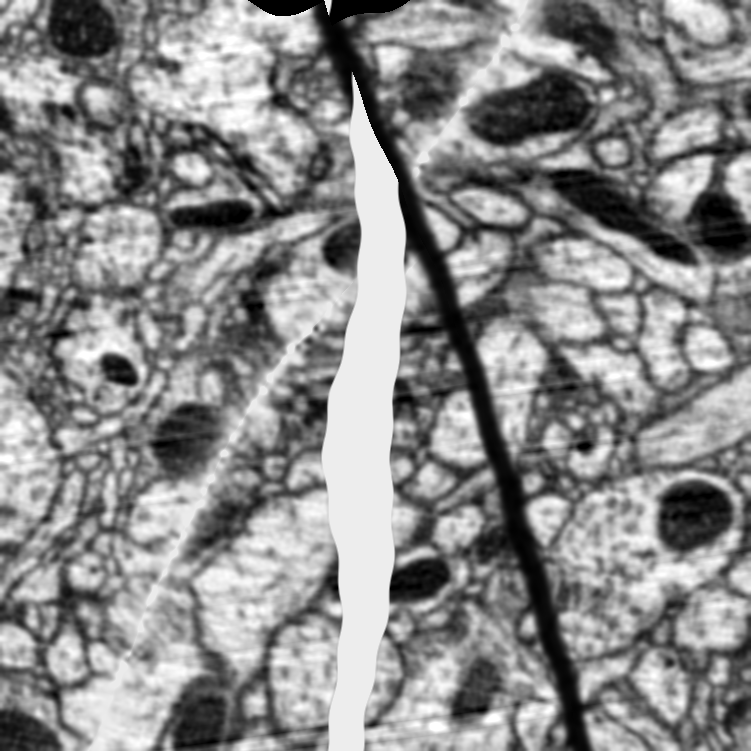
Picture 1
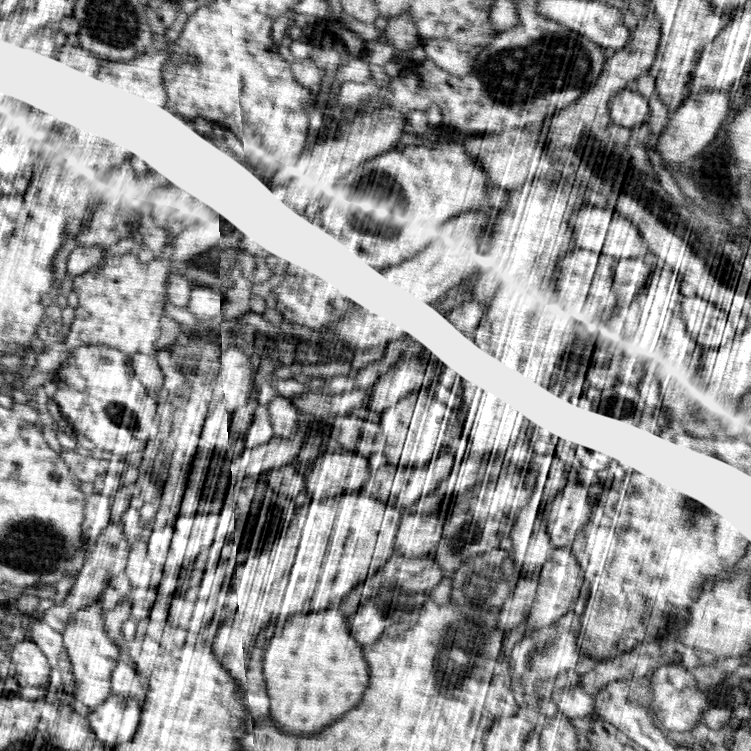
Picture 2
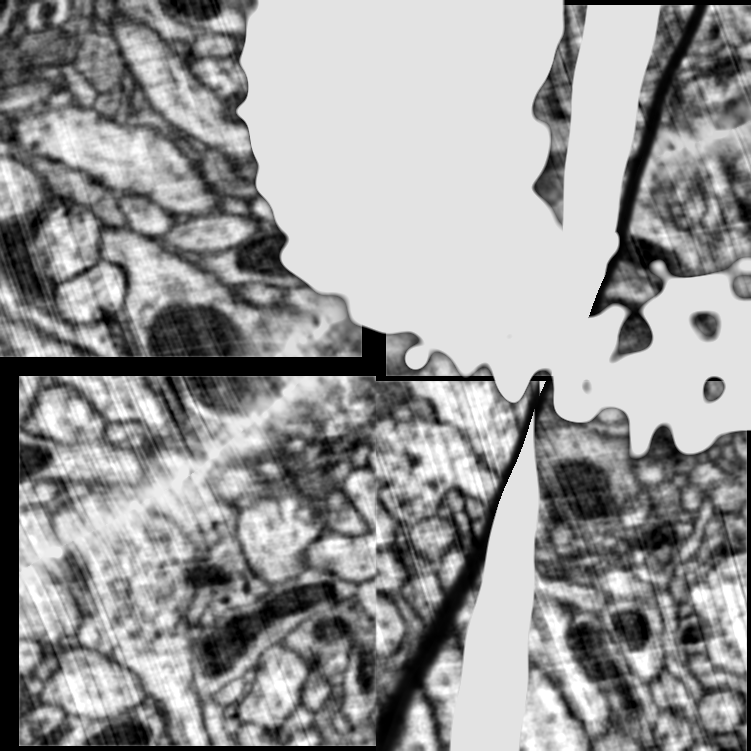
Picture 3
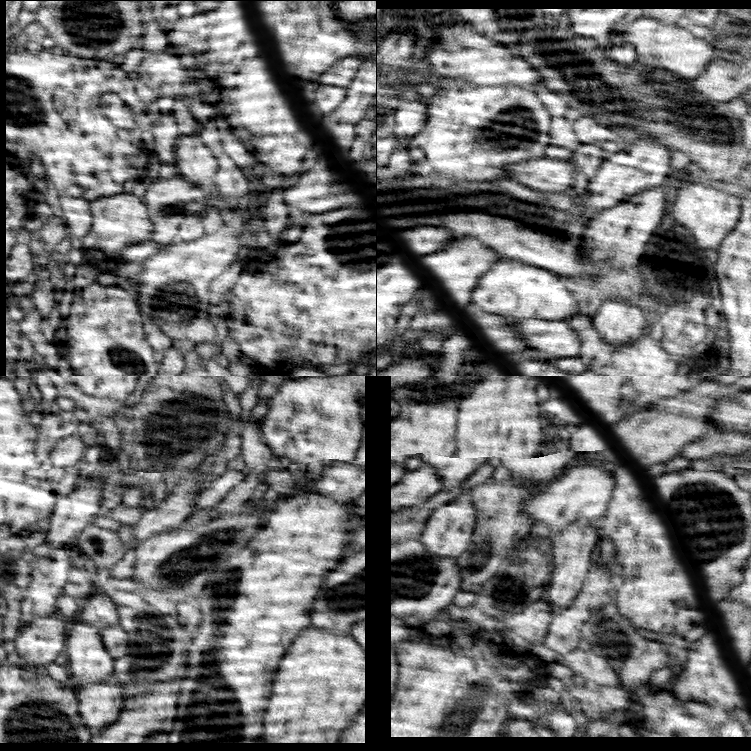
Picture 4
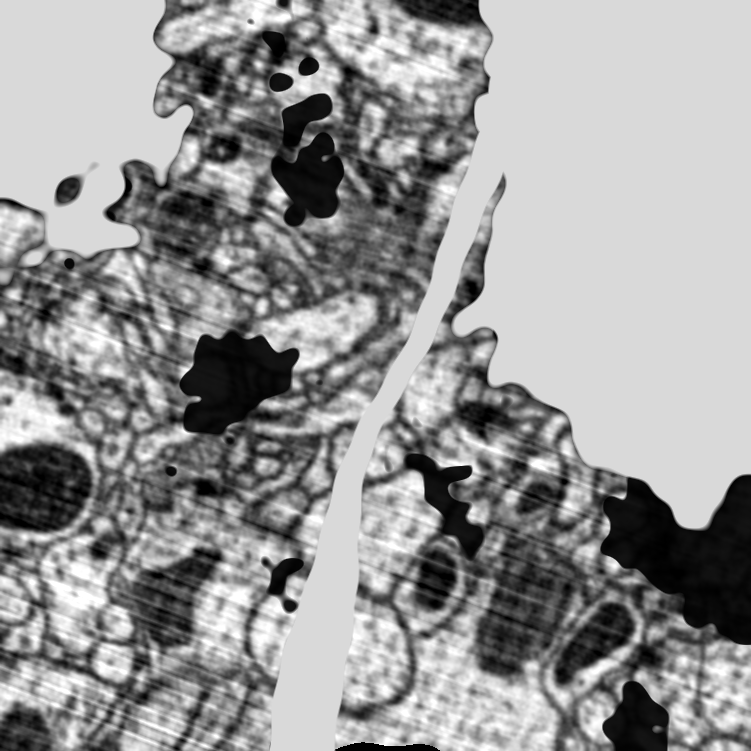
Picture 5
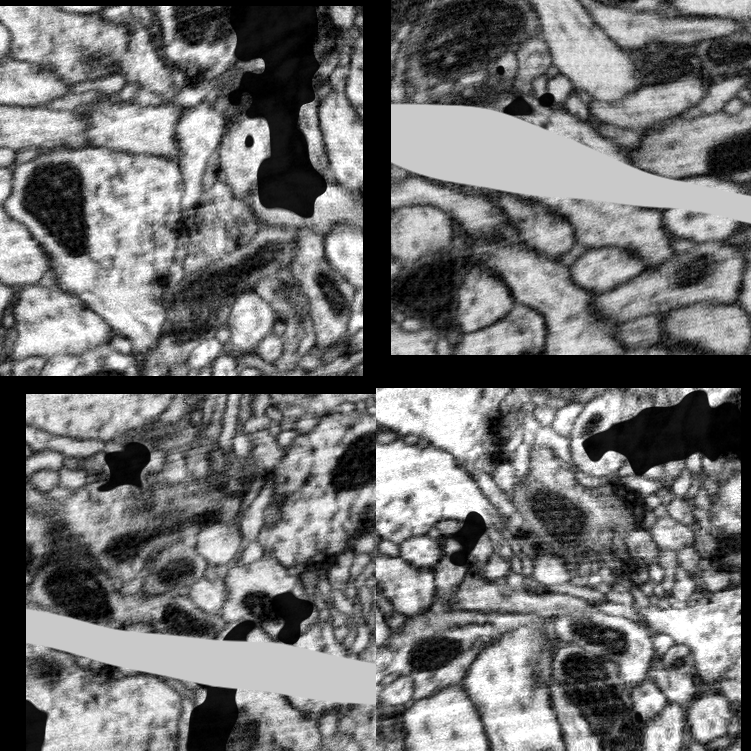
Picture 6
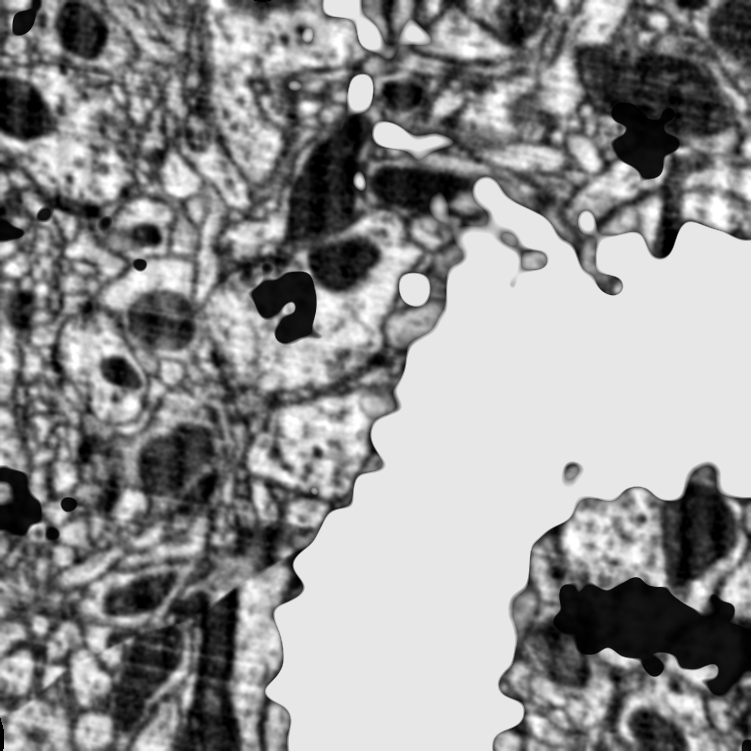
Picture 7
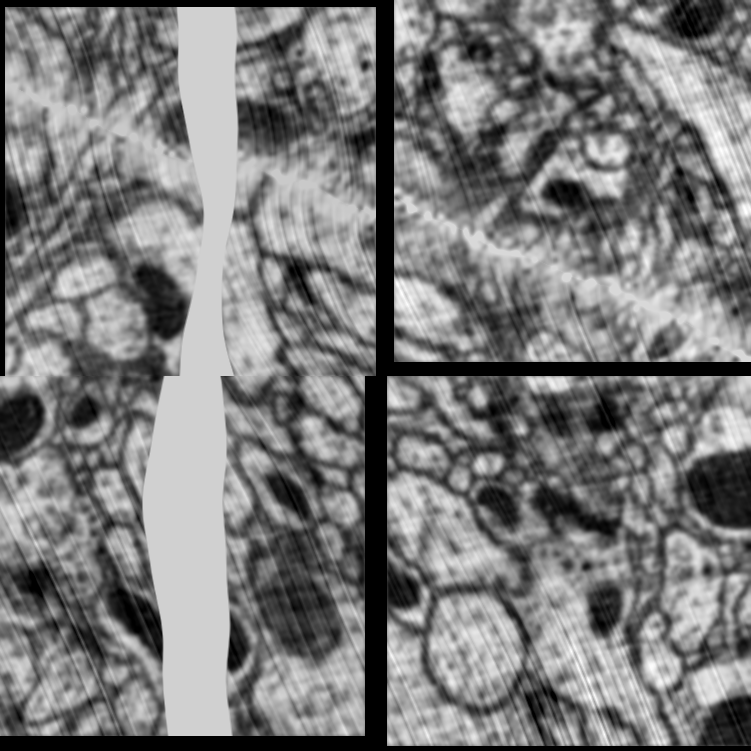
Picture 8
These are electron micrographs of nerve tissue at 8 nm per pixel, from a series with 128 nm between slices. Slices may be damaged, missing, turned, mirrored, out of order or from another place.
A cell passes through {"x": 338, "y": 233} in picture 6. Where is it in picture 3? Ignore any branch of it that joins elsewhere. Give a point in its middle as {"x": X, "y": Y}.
{"x": 376, "y": 622}

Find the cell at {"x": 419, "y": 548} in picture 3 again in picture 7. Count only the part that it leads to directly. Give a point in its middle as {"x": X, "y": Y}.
{"x": 303, "y": 514}

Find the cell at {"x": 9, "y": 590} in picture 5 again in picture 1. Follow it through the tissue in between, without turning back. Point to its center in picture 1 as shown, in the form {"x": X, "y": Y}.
{"x": 16, "y": 648}

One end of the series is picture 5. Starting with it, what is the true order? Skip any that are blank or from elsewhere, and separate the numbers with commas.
5, 8, 2, 1, 4, 7, 6, 3

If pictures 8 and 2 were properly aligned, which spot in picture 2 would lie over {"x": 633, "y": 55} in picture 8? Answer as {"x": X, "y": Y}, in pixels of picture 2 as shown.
{"x": 184, "y": 65}

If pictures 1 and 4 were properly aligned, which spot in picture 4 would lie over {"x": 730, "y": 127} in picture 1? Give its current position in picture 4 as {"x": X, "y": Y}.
{"x": 692, "y": 151}

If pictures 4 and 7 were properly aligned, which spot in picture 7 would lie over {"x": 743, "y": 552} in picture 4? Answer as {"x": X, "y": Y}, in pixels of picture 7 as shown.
{"x": 743, "y": 547}

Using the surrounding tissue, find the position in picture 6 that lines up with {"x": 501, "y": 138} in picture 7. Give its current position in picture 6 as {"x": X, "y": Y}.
{"x": 629, "y": 95}

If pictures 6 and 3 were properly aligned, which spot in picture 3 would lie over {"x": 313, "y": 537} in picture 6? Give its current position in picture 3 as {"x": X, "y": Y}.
{"x": 680, "y": 182}

